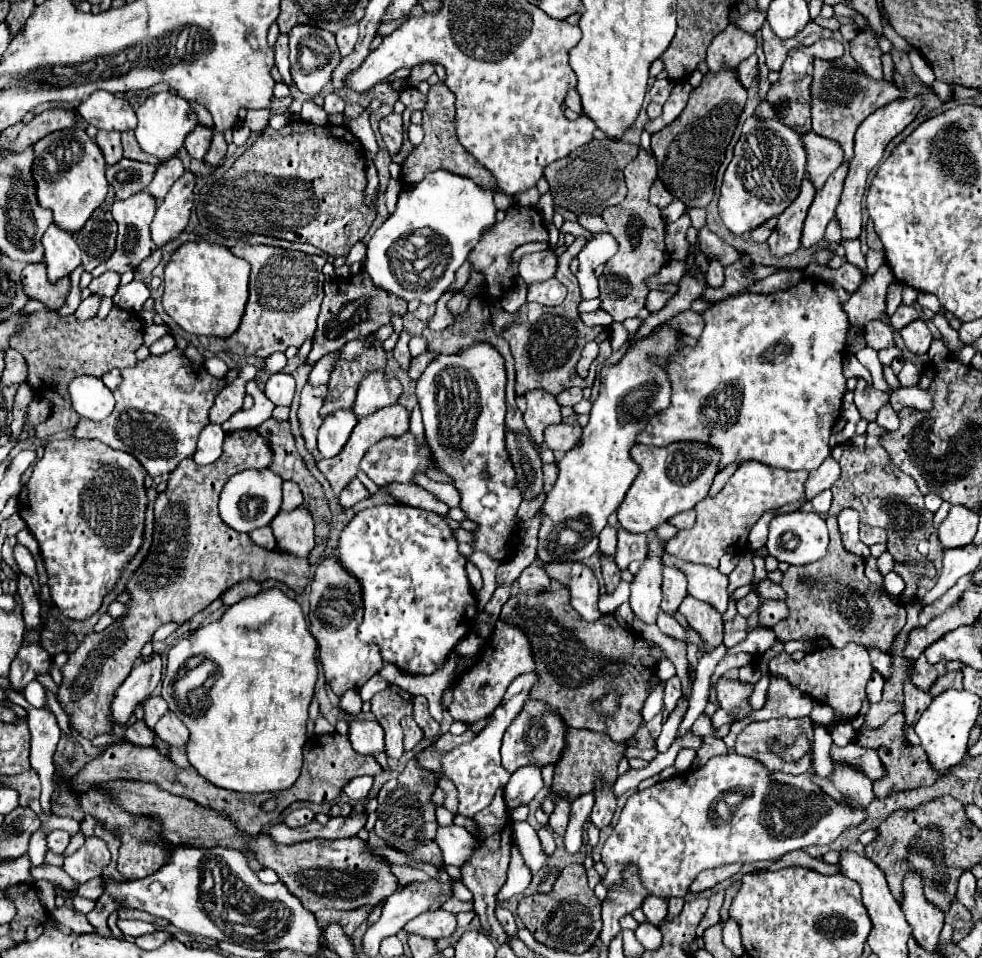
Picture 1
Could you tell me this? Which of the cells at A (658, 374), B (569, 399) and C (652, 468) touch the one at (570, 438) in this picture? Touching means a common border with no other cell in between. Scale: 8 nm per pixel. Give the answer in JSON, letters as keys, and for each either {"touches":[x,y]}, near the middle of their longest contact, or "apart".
{"A":{"touches":[577,445]},"B":"apart","C":"apart"}

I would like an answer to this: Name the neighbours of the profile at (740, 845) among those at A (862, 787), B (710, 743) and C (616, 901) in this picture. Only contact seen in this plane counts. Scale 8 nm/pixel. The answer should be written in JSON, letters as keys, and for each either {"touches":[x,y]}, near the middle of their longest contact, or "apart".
{"A":{"touches":[833,797]},"B":{"touches":[714,756]},"C":{"touches":[638,875]}}

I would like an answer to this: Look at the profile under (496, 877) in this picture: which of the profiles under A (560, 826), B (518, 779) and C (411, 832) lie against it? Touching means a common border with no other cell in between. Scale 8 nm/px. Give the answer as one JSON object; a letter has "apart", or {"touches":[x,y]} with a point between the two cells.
{"A":"apart","B":{"touches":[503,802]},"C":"apart"}

